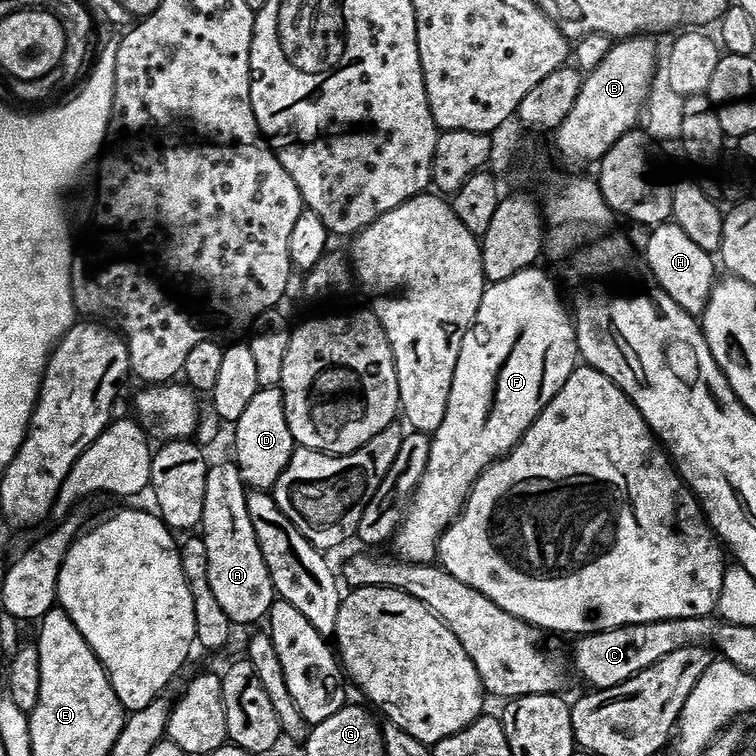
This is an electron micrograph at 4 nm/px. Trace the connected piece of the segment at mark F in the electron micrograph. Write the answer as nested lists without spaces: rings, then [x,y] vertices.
[[[540,266],[518,270],[502,282],[491,282],[485,287],[482,302],[474,314],[474,322],[458,346],[458,362],[454,362],[454,378],[450,386],[450,398],[446,400],[446,415],[442,426],[430,436],[430,458],[426,458],[426,470],[412,492],[404,521],[400,523],[394,537],[395,555],[412,564],[431,564],[437,559],[440,535],[464,509],[473,482],[485,470],[506,456],[526,434],[528,427],[542,414],[542,410],[558,394],[562,382],[570,378],[578,366],[576,350],[576,321],[573,313],[564,305],[556,280]]]

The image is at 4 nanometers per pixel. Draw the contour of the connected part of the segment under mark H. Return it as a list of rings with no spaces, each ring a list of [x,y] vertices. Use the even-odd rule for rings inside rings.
[[[675,222],[657,224],[652,228],[650,242],[642,249],[642,259],[651,272],[658,286],[682,306],[690,315],[699,317],[703,313],[706,302],[710,298],[710,290],[715,286],[718,279],[717,261],[713,253],[702,250],[694,241],[683,232],[682,226]]]

